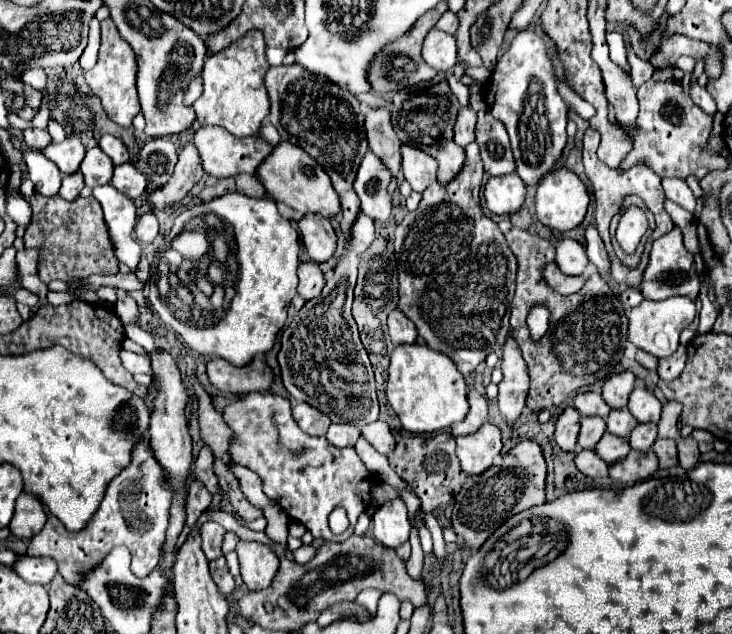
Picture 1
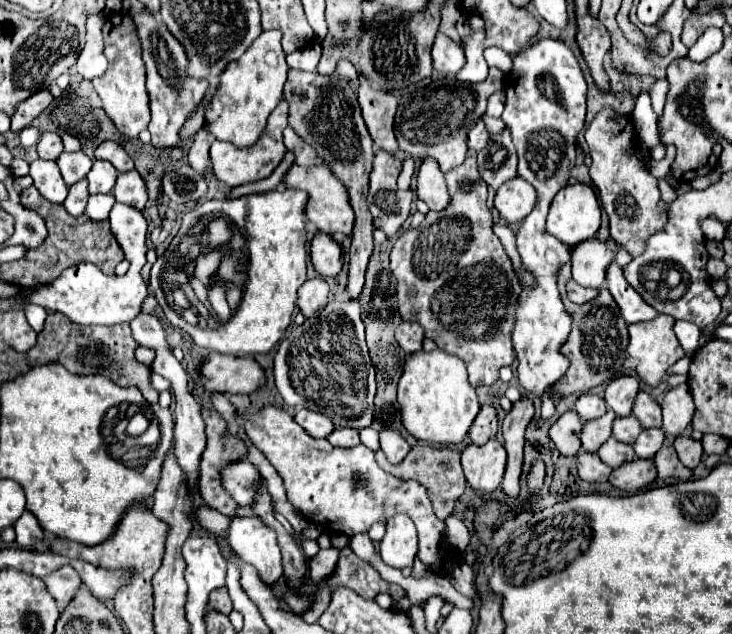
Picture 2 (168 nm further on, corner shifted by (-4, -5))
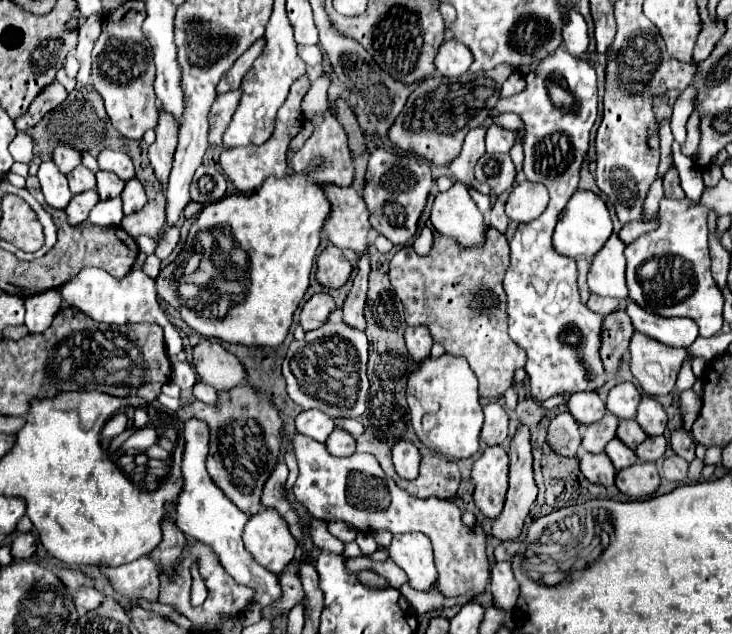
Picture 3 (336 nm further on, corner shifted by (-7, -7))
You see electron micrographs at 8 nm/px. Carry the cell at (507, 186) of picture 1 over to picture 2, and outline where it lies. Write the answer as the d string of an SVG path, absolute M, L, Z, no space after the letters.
M512 178L506 186L498 188L494 198L494 208L498 210L500 218L506 222L520 222L524 220L536 202L536 190L522 178Z

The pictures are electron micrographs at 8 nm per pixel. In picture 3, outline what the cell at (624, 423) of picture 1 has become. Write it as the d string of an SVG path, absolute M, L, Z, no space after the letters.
M625 420L625 422L619 422L617 438L619 438L625 446L629 446L631 450L635 450L635 448L647 438L647 434L643 432L643 428L641 428L635 420Z

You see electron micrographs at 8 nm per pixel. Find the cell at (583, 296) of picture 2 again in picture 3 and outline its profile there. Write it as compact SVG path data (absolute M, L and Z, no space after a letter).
M591 294L591 298L589 298L587 306L589 306L593 312L597 312L597 314L601 314L601 316L605 318L607 314L611 314L611 312L619 310L619 300L613 300L613 298L603 298L603 296Z

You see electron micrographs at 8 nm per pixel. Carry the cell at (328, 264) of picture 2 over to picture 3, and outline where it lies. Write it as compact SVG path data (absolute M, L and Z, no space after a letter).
M327 246L317 258L317 280L325 288L339 290L345 286L351 274L351 264L343 256L343 252L335 246Z

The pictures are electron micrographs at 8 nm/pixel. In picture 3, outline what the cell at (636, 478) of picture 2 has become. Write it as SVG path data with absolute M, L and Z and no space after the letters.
M637 462L629 468L623 468L617 472L615 486L619 488L621 494L633 500L651 496L659 488L657 466L653 462Z

